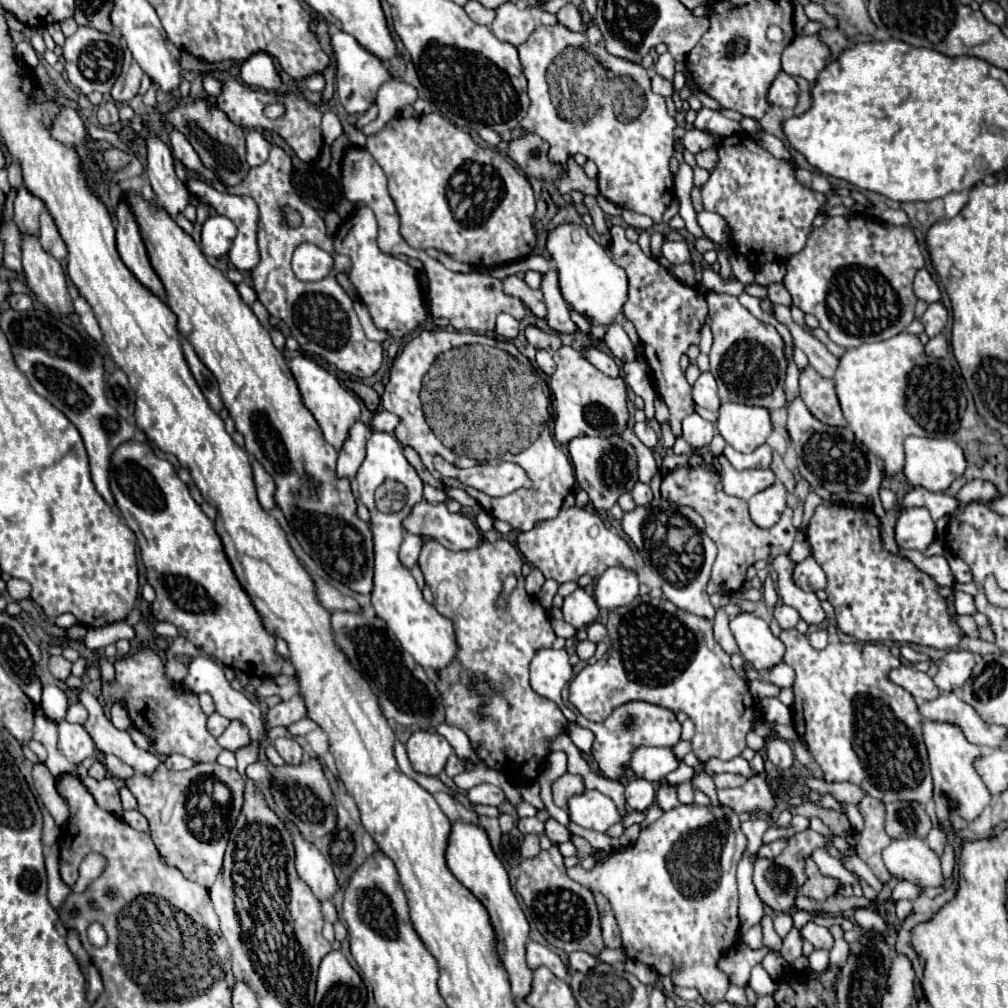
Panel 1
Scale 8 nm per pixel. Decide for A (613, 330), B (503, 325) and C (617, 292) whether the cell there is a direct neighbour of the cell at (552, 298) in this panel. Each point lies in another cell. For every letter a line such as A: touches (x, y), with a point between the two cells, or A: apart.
A: apart
B: apart
C: touches (559, 286)

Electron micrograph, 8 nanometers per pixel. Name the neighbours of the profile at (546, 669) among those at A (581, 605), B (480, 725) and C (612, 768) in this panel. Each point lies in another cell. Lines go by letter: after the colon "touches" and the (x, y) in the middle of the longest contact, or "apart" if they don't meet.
A: apart
B: touches (543, 695)
C: touches (572, 711)

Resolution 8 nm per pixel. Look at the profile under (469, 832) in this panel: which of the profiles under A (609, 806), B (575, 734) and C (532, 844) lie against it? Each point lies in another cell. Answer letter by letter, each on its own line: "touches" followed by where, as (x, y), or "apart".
A: apart
B: apart
C: apart

